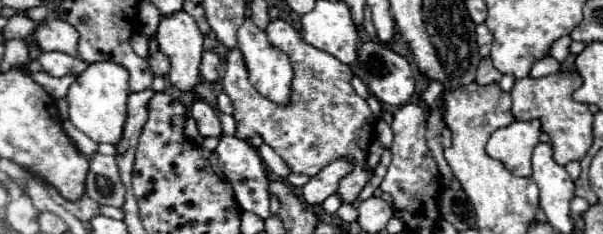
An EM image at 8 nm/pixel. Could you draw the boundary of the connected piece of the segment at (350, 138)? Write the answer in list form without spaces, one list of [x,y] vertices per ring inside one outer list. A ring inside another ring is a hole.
[[[272,19],[266,27],[266,33],[270,45],[282,49],[292,61],[294,79],[290,83],[290,103],[278,105],[260,95],[248,79],[240,49],[234,47],[234,51],[228,51],[224,61],[222,87],[224,93],[234,99],[232,117],[236,121],[236,135],[240,139],[246,139],[246,135],[262,137],[262,141],[284,159],[292,173],[302,173],[308,177],[314,177],[332,161],[350,157],[354,161],[354,169],[350,175],[342,177],[338,195],[342,203],[352,203],[374,175],[366,163],[366,155],[368,147],[376,139],[376,119],[368,103],[350,85],[352,69],[344,63],[338,63],[338,59],[334,59],[330,53],[318,51],[316,47],[304,43],[298,31],[284,19]]]

